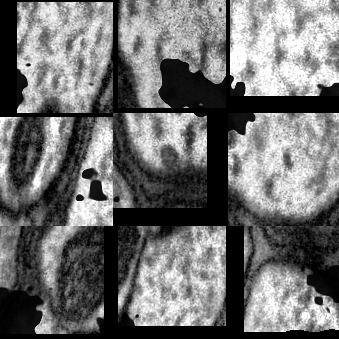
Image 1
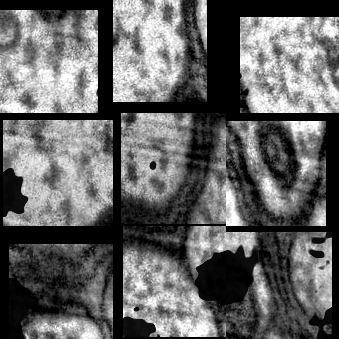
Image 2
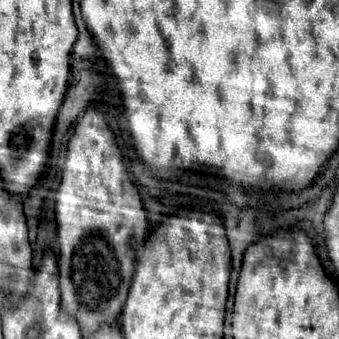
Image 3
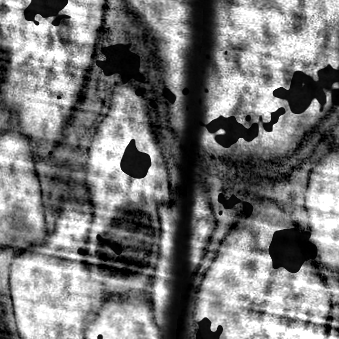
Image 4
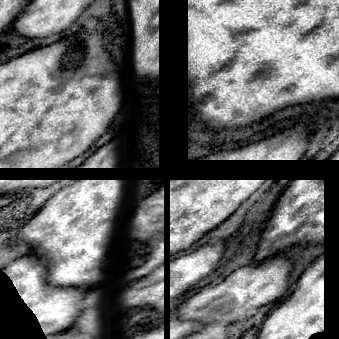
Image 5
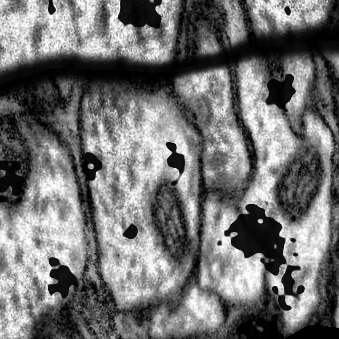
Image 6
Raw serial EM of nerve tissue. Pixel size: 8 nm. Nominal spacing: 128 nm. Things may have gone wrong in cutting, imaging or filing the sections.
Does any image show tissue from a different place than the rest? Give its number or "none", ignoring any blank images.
none

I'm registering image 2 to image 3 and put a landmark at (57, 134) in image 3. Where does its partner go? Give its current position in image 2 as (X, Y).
(236, 138)

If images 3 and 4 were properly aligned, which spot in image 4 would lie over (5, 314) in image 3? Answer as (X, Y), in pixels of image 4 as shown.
(15, 300)

